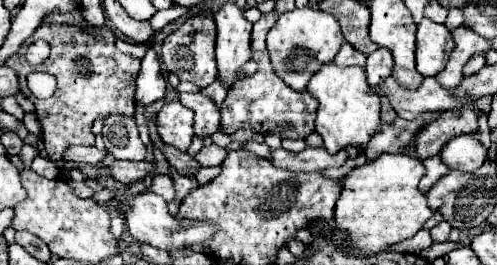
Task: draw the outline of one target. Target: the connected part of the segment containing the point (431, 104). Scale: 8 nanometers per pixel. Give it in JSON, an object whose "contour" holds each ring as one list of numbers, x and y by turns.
{"contour":[[392,77,386,79,386,83,370,87,368,91,388,97,392,109,402,119,416,119,428,111,456,111,462,107,462,103,458,103,458,99,452,97,434,77,426,77,416,91,400,87]]}

